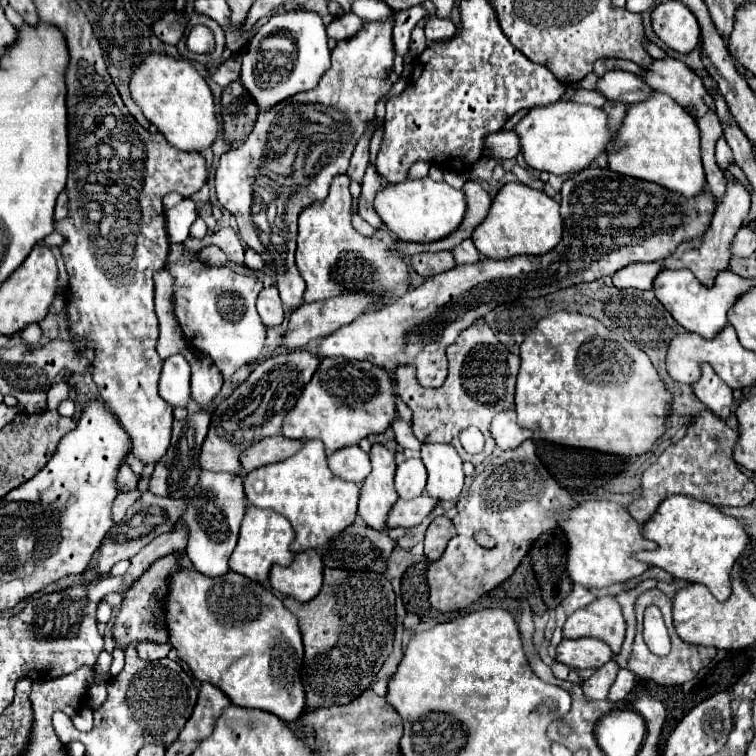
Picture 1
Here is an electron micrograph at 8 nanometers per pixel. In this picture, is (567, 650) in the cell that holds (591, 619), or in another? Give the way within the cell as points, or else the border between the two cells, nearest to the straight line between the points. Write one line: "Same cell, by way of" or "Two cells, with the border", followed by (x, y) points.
Two cells, with the border (565, 638), (573, 640), (586, 637), (601, 639), (609, 645), (609, 648), (612, 648), (615, 654)

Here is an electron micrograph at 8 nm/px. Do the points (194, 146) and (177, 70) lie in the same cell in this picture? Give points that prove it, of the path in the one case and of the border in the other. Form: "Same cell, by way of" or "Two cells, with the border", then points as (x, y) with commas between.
Same cell, by way of (185, 65)

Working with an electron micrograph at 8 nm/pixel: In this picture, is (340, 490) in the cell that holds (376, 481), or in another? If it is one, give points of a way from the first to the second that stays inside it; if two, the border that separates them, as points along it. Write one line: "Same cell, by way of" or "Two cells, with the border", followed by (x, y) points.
Two cells, with the border (358, 519), (357, 506), (360, 500), (360, 485)

